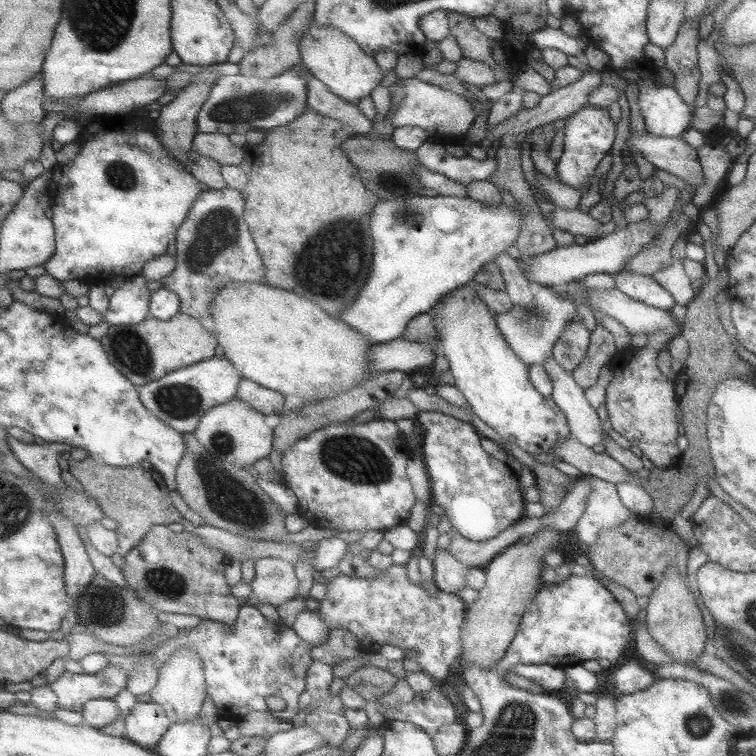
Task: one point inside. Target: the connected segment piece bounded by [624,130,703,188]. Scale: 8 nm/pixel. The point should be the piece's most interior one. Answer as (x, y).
(672, 155)

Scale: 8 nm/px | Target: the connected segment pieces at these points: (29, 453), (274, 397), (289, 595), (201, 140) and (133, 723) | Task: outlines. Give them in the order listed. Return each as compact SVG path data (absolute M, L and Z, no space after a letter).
M9 434L8 442L20 461L45 483L49 483L59 490L67 490L68 485L59 468L59 454L70 452L74 446L63 442L46 443L42 441L29 444L11 434Z
M242 378L237 397L266 415L281 416L285 410L285 395L283 393L261 386L247 378Z
M279 557L257 560L256 577L250 584L253 594L247 599L249 605L267 603L276 607L299 595L299 577L295 564Z
M221 132L197 134L194 146L194 151L214 158L222 166L240 166L245 156L244 148L235 146L231 138Z
M136 702L125 715L125 738L155 750L173 724L167 715L165 707L158 702Z

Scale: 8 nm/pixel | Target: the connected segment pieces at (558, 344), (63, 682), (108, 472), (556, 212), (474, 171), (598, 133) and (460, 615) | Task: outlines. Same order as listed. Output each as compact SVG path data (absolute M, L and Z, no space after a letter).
M581 321L565 323L562 333L552 346L552 357L562 369L571 372L585 356L589 346L589 330Z
M109 666L96 674L65 671L50 687L58 694L60 708L82 713L90 700L115 698L123 688L127 688L129 680L123 667Z
M93 456L80 461L69 459L68 462L70 471L81 481L87 494L95 497L103 506L104 514L118 524L116 531L120 540L119 554L122 557L131 552L156 524L168 525L184 521L183 514L171 500L171 489L158 470L108 465Z
M555 207L551 215L551 222L555 228L569 232L569 234L585 236L587 240L596 236L596 230L600 228L600 222L578 208L561 210Z
M427 141L423 142L423 147L418 150L417 154L425 169L463 185L473 180L488 180L498 164L495 157L485 158L485 160L474 160L467 155L453 157L446 152L444 145Z
M585 104L567 118L563 127L563 152L555 163L555 175L559 182L573 189L585 189L599 161L611 149L615 128L606 108L593 107L589 104Z
M394 564L383 572L379 578L353 578L343 573L331 578L328 580L326 596L320 601L318 613L329 630L340 627L353 632L365 652L377 652L383 645L399 647L404 652L411 650L415 656L414 662L421 666L423 672L437 682L443 682L451 666L455 664L455 658L462 651L462 625L465 622L467 605L456 595L439 590L431 598L423 591L422 584L409 582L406 565Z

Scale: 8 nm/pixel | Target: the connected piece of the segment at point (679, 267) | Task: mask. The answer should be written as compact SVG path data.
M671 258L671 264L651 275L652 279L664 288L674 300L674 304L686 306L696 293L691 288L681 260Z

